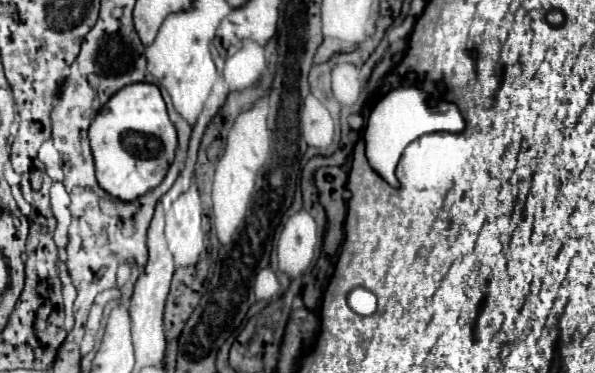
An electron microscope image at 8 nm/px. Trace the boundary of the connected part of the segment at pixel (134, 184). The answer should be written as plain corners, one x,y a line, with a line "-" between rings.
142,82
118,90
90,124
88,136
100,188
122,202
132,202
156,188
166,176
178,146
158,86

